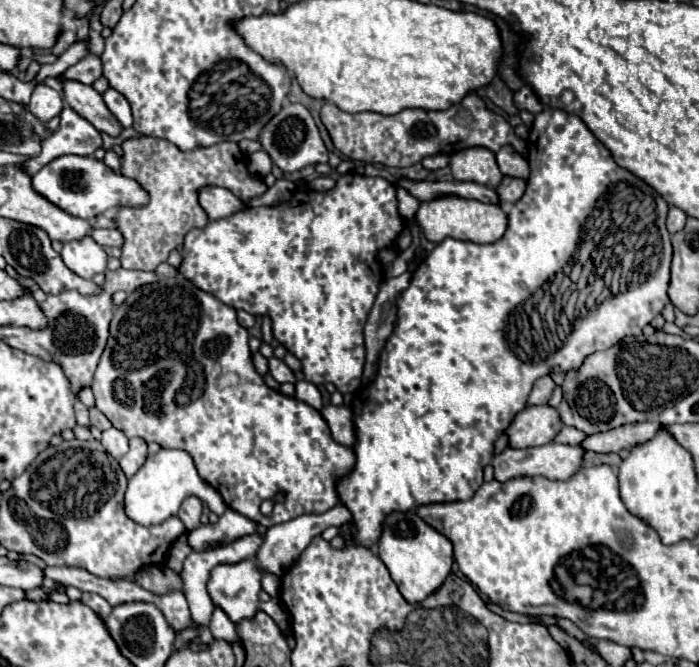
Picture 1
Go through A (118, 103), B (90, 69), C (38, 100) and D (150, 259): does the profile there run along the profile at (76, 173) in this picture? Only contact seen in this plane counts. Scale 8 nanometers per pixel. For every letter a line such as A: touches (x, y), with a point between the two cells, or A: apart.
A: apart
B: apart
C: apart
D: touches (142, 188)

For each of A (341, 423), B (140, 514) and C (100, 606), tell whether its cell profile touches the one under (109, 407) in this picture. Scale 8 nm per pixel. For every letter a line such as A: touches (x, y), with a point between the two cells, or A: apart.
A: touches (330, 431)
B: touches (198, 473)
C: apart

